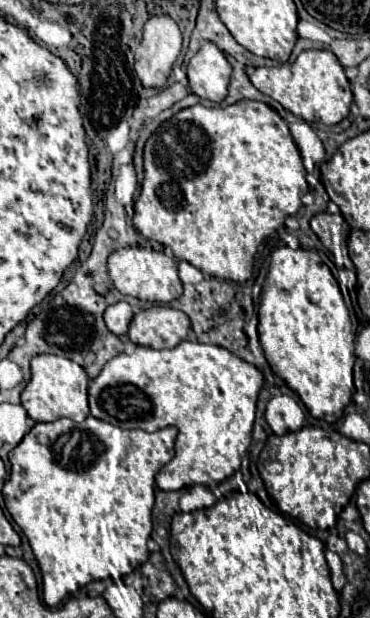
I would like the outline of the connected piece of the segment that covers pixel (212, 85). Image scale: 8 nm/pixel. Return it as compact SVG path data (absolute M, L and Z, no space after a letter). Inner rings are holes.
M214 43L202 45L188 63L190 91L214 103L220 103L226 97L230 75L232 67Z

